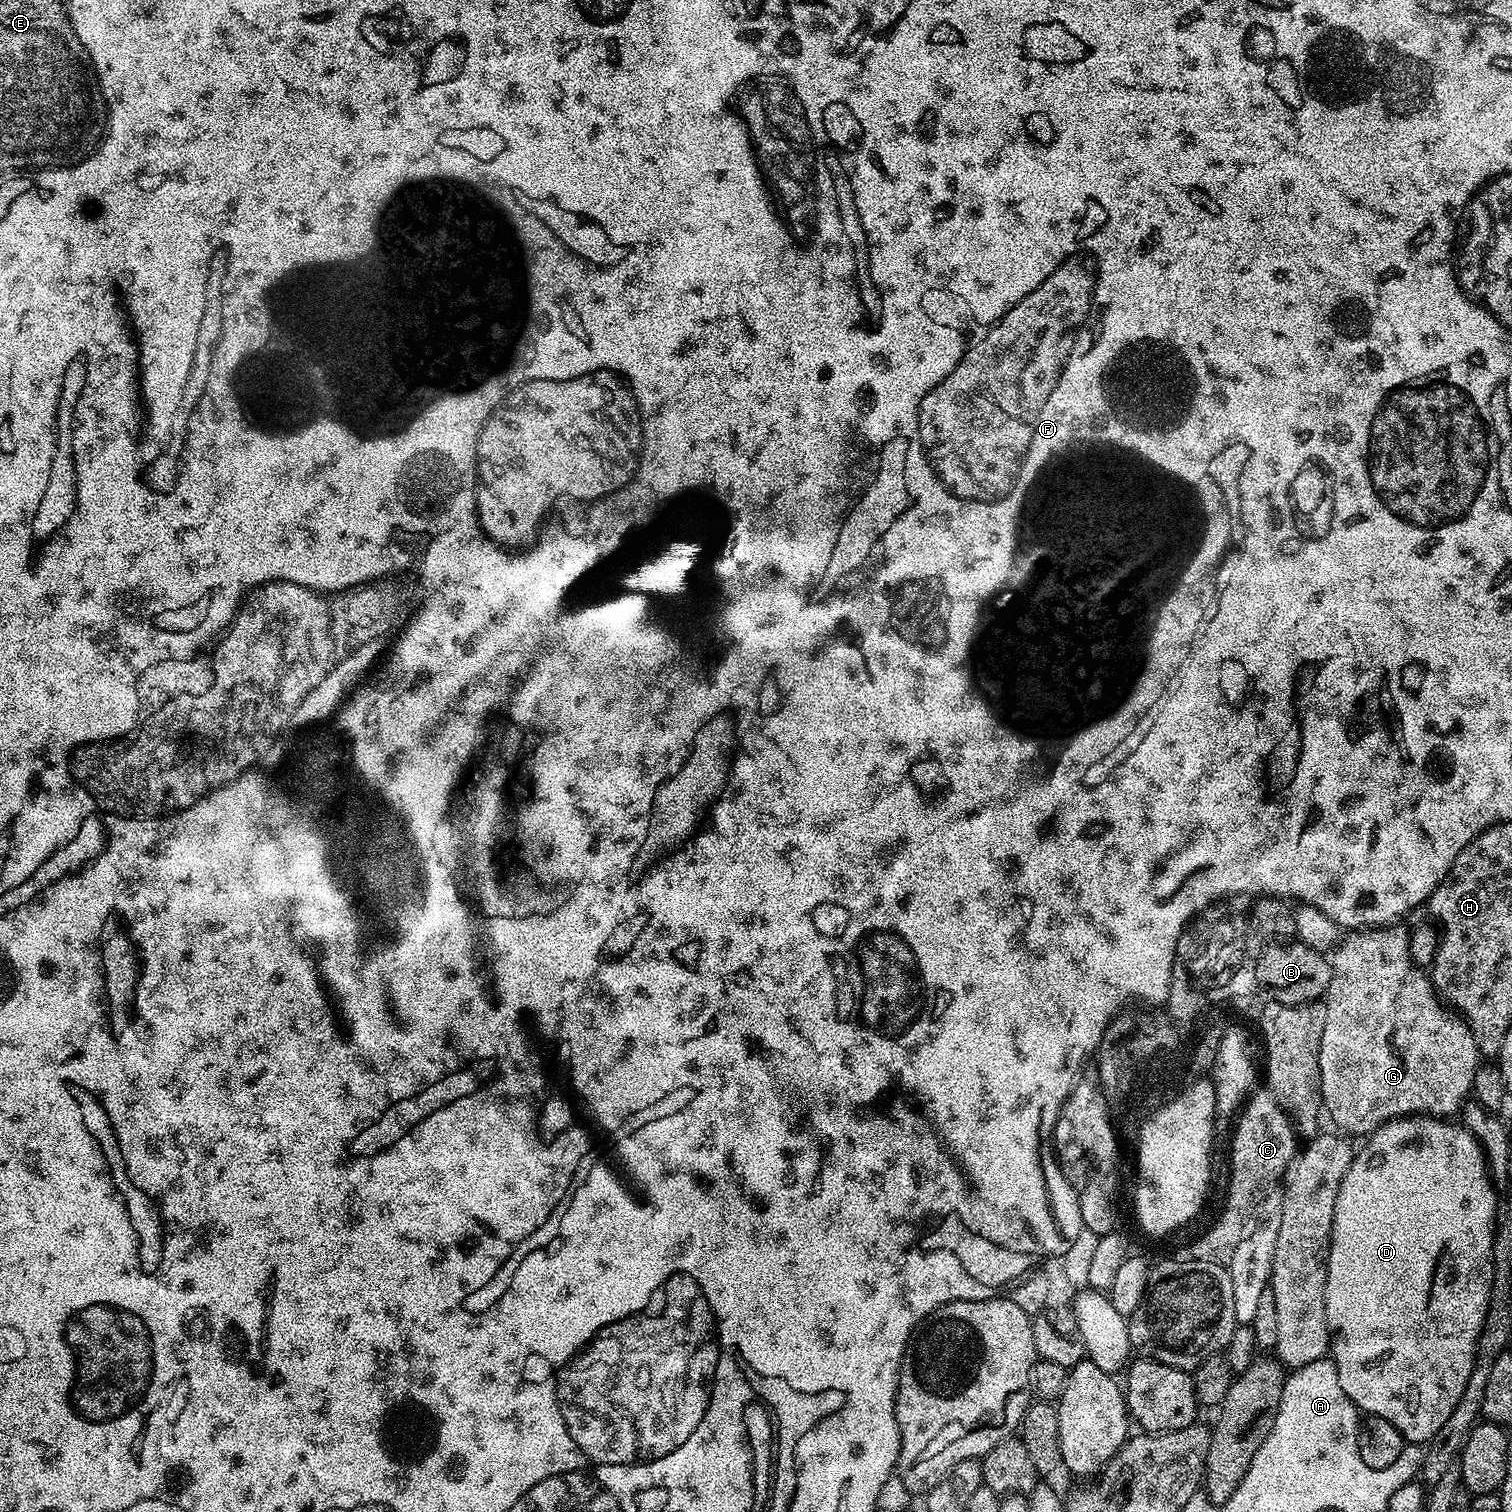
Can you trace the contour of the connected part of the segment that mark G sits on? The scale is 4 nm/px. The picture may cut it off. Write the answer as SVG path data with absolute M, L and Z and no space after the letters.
M1389 926L1387 928L1369 928L1367 930L1352 930L1348 936L1335 945L1330 956L1332 977L1326 995L1323 997L1324 1025L1322 1026L1322 1042L1318 1054L1320 1067L1320 1099L1328 1096L1328 1092L1336 1092L1336 1112L1326 1114L1337 1129L1346 1134L1349 1128L1356 1128L1352 1134L1356 1138L1364 1138L1397 1118L1406 1116L1435 1116L1437 1118L1452 1118L1464 1107L1472 1092L1472 1083L1477 1068L1482 1064L1482 1049L1476 1043L1476 1036L1468 1029L1467 1024L1453 1009L1447 1007L1436 994L1429 973L1423 967L1417 967L1408 952L1409 929L1404 926Z

